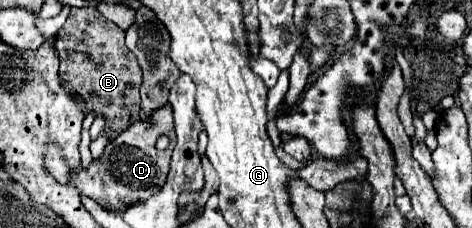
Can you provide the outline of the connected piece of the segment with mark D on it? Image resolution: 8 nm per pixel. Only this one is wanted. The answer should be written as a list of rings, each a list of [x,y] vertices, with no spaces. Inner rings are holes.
[[[164,106],[152,114],[152,126],[148,126],[148,118],[132,122],[124,134],[118,134],[114,140],[110,140],[102,152],[102,158],[92,158],[88,168],[78,166],[76,170],[68,170],[68,162],[64,162],[64,154],[56,142],[48,144],[44,164],[48,166],[48,172],[58,182],[72,182],[72,186],[78,188],[80,194],[96,200],[102,208],[110,212],[124,212],[132,202],[144,202],[144,198],[150,198],[152,194],[158,194],[164,186],[164,178],[168,176],[170,156],[176,146],[176,132],[174,132],[174,114],[172,106]],[[166,134],[170,138],[170,144],[166,150],[156,148],[156,140]]]

